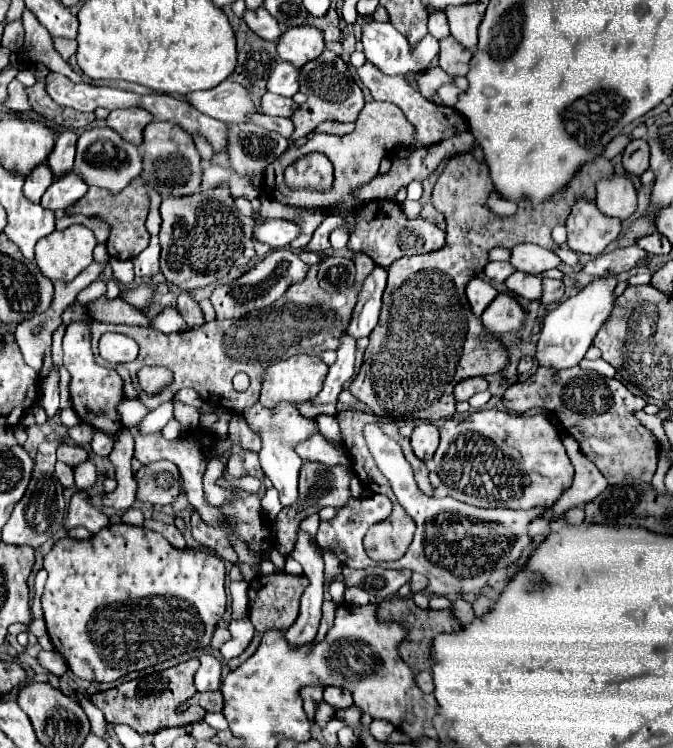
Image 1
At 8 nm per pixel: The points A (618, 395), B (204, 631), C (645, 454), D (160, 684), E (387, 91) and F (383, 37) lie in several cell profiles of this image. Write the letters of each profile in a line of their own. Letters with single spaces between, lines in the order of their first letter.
A C
B
D
E
F

